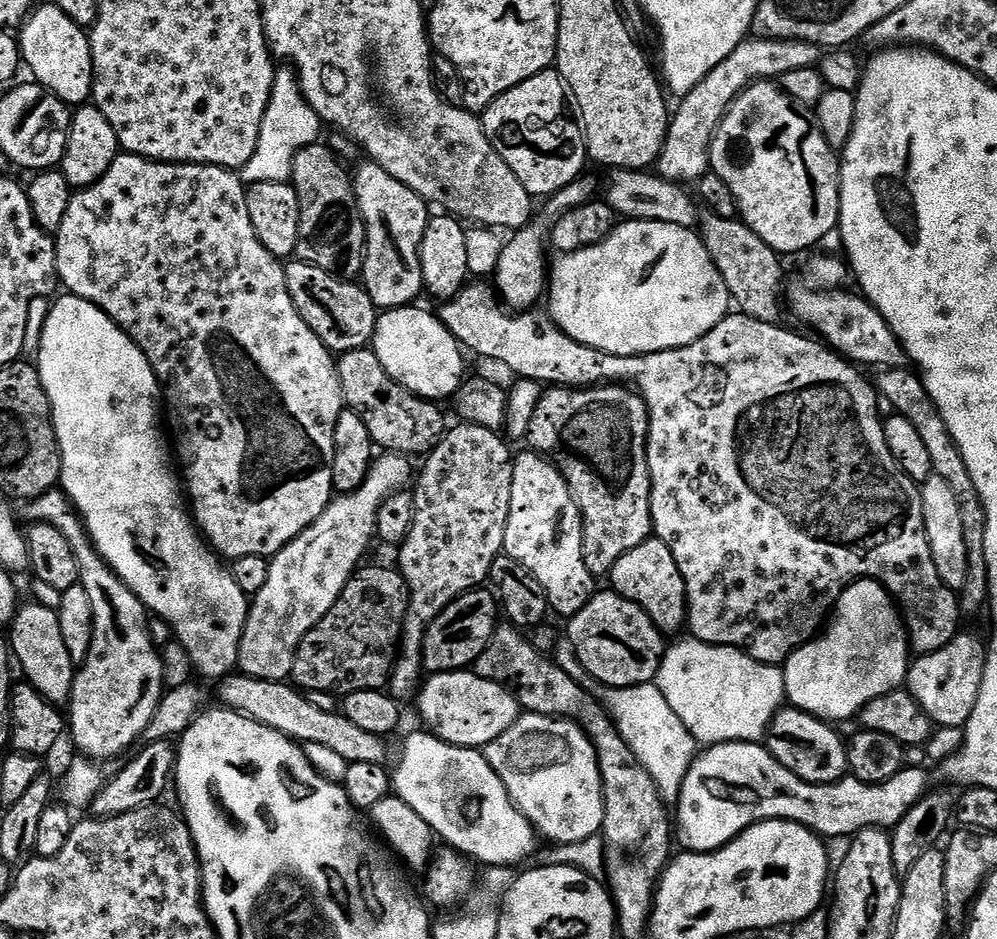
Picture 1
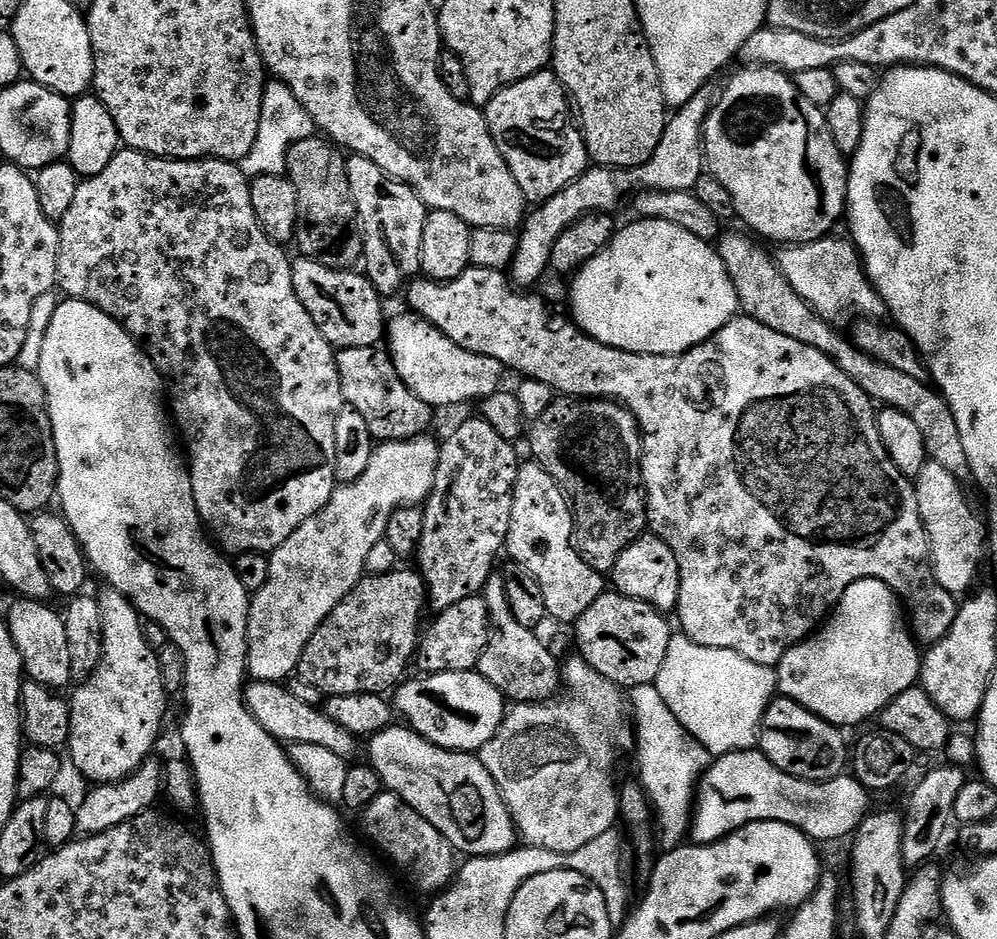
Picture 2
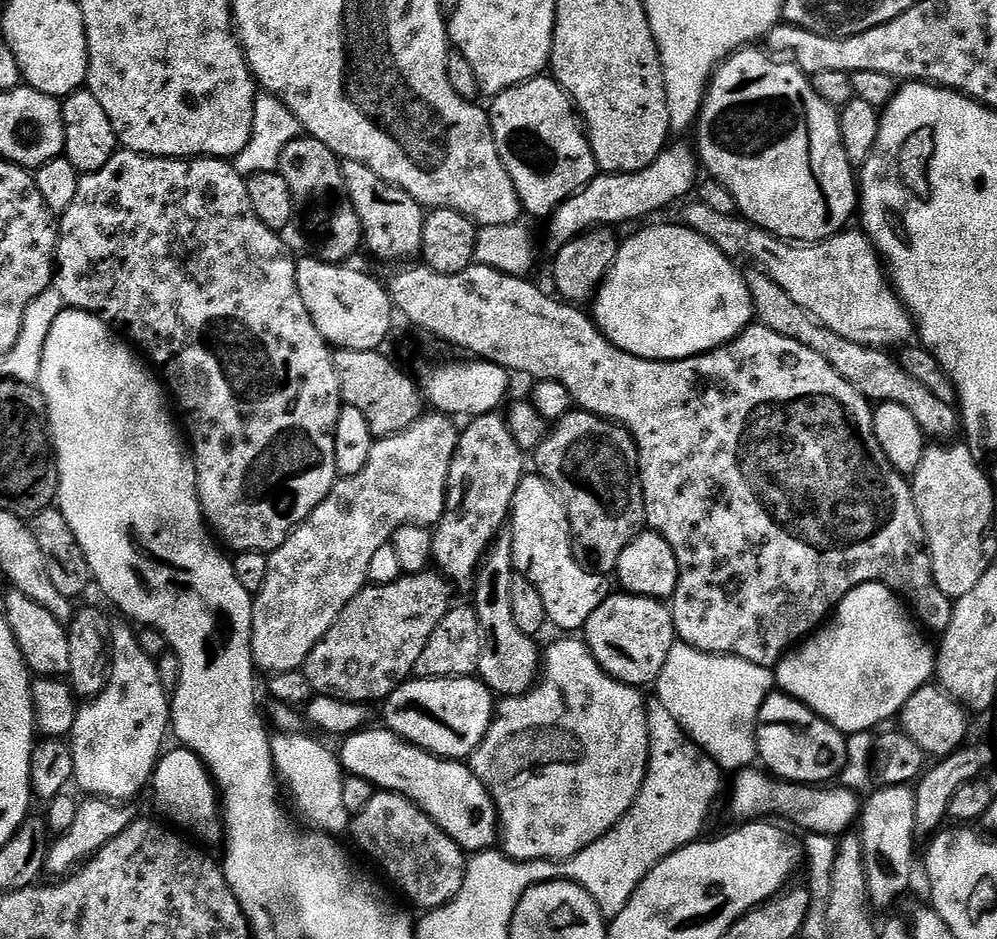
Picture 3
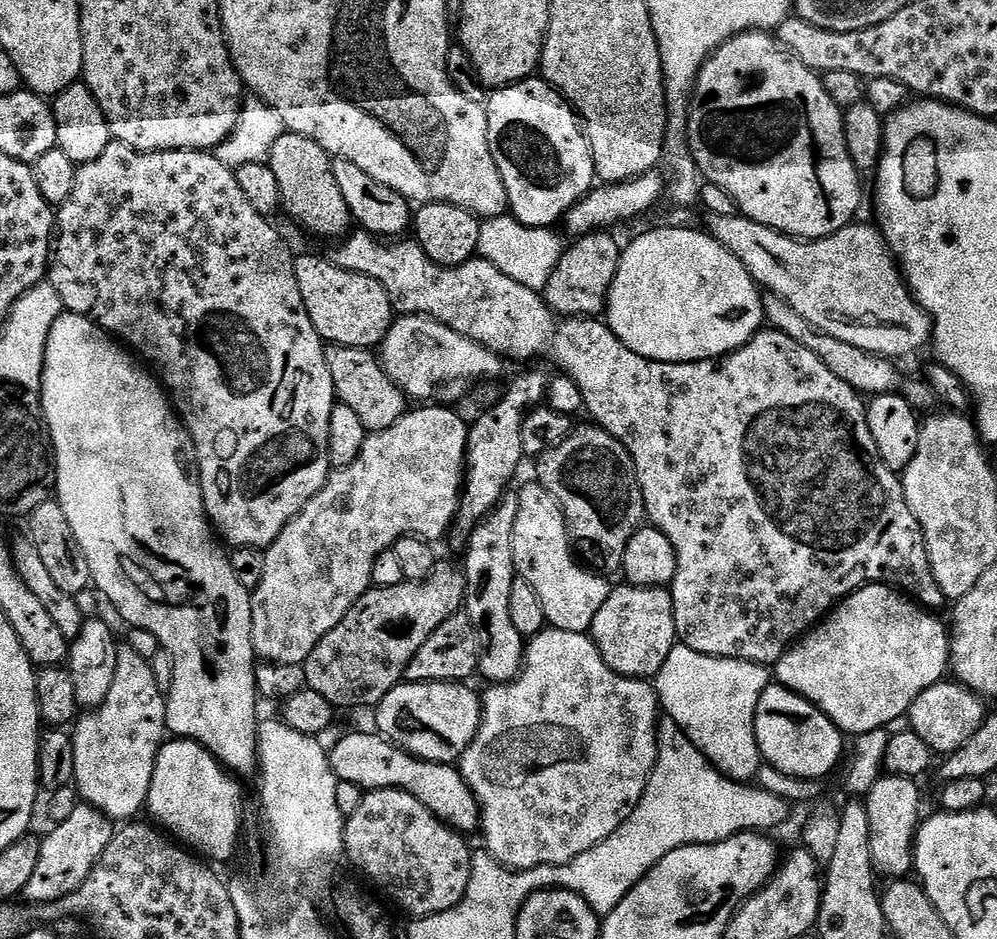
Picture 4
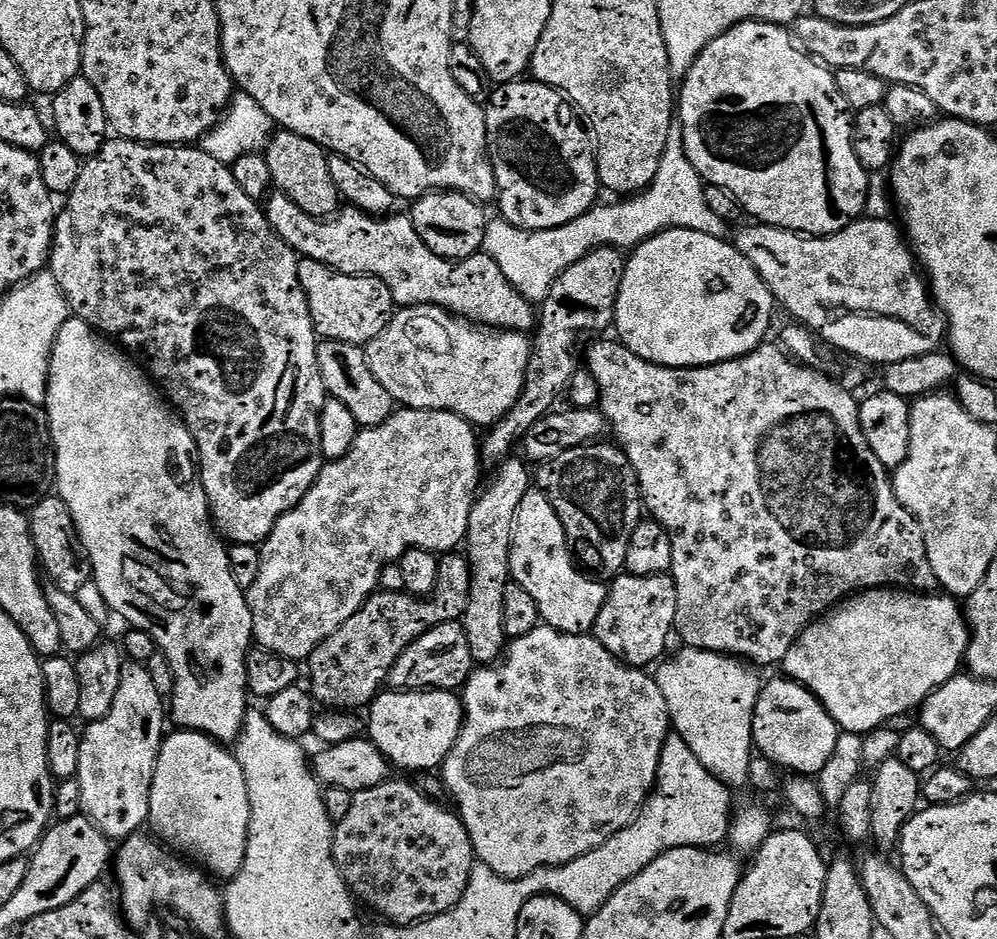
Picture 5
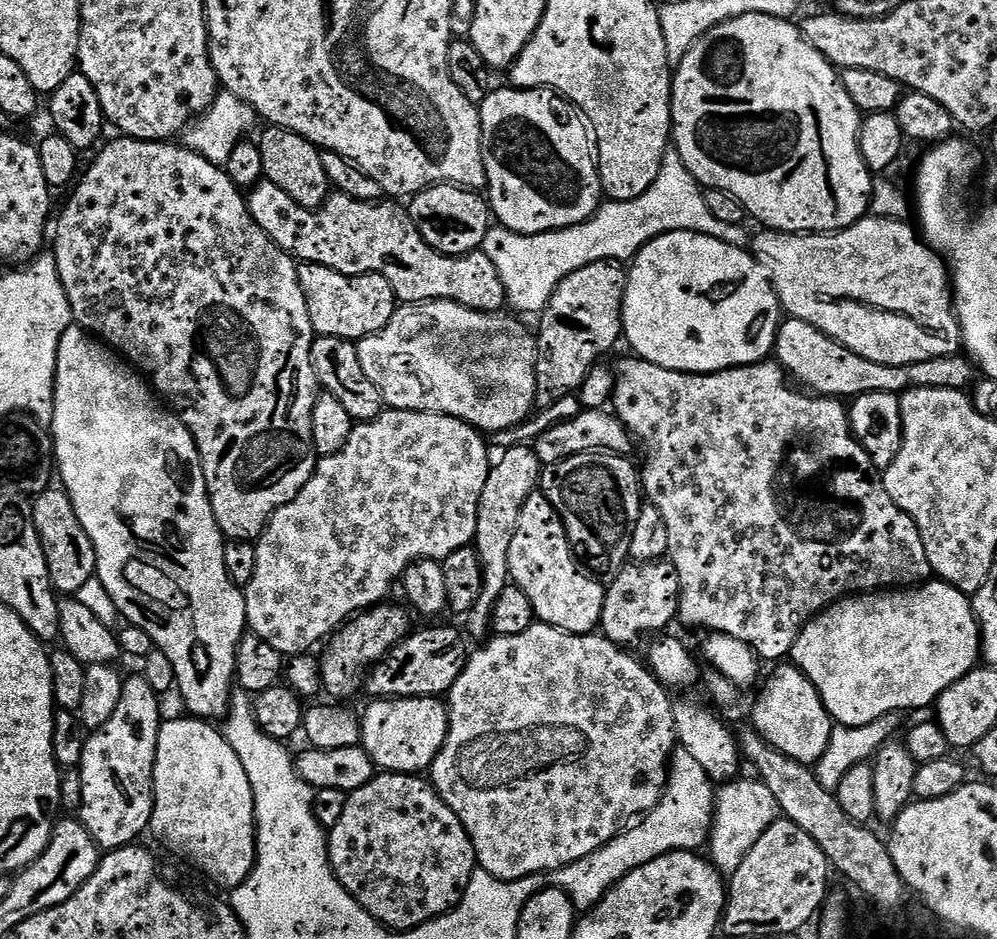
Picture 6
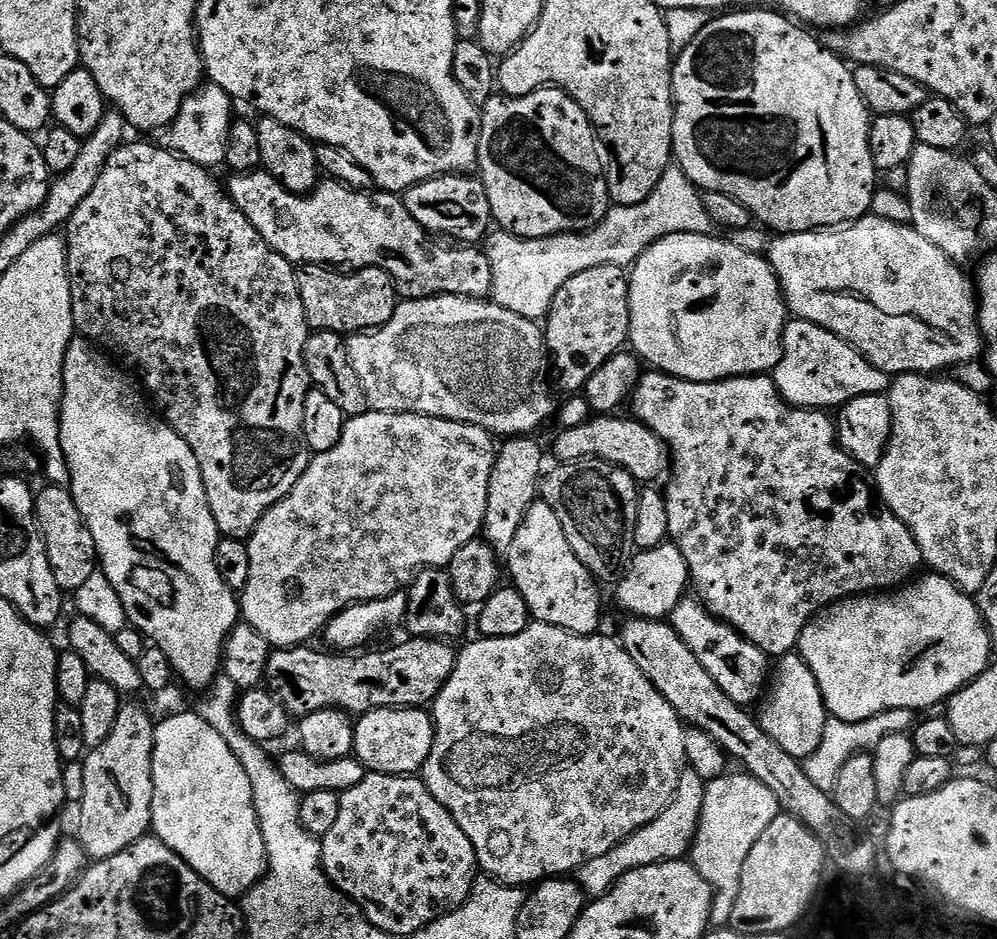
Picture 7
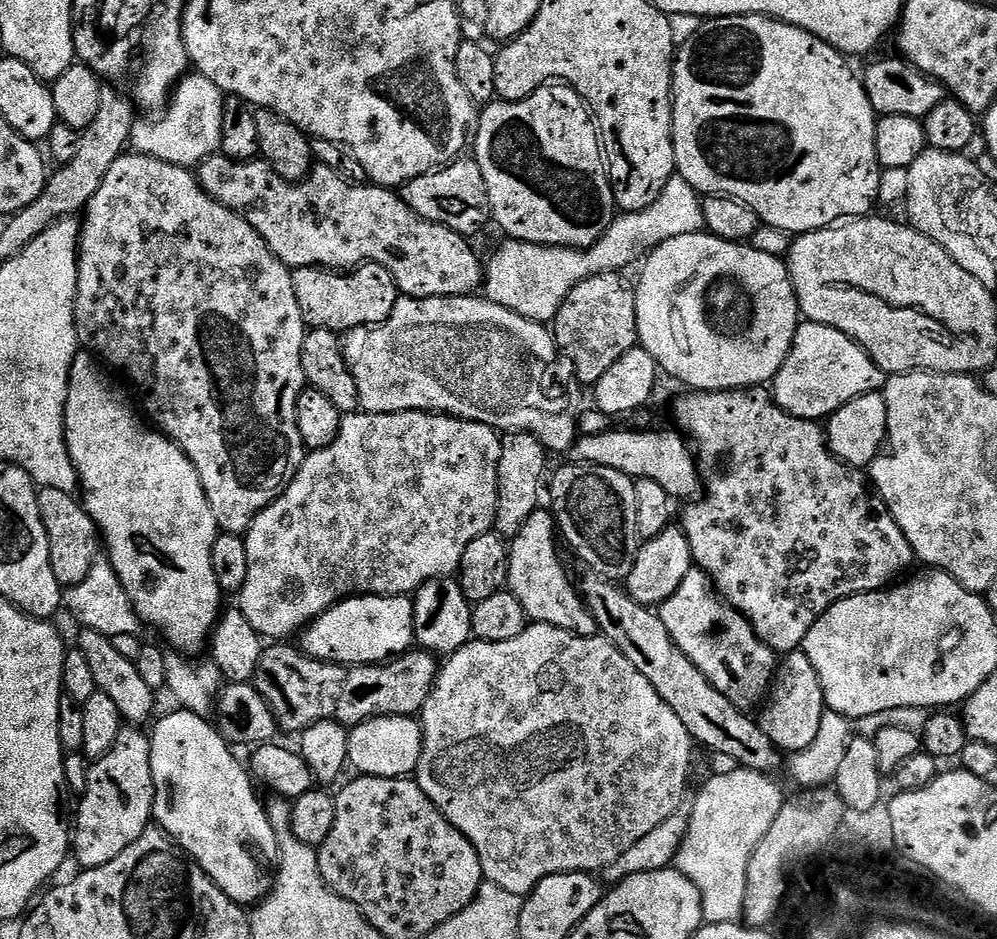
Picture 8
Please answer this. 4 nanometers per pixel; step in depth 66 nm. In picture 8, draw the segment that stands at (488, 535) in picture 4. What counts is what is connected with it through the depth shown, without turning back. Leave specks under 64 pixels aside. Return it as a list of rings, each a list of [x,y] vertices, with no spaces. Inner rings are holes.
[[[514,432],[503,437],[498,462],[498,506],[494,531],[496,535],[511,538],[522,530],[526,518],[541,507],[540,479],[544,476],[544,463],[550,459],[549,453],[538,440],[526,432]]]

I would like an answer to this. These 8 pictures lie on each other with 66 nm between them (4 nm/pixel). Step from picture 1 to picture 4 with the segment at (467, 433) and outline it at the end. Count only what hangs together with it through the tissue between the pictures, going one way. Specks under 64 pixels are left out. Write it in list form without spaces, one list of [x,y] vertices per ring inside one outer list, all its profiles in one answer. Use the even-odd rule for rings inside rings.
[[[532,366],[512,384],[512,389],[497,404],[492,404],[468,430],[468,453],[464,455],[465,481],[460,494],[460,510],[454,521],[454,532],[461,538],[472,535],[476,525],[499,506],[509,491],[508,483],[516,476],[520,463],[526,460],[522,450],[522,422],[533,408],[543,405],[548,394],[550,372],[547,367]]]

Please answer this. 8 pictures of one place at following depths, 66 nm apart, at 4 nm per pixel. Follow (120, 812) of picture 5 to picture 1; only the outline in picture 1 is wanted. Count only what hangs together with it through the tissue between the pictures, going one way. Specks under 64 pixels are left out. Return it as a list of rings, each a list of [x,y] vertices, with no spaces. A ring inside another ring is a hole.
[[[53,490],[42,494],[37,500],[27,501],[26,508],[28,508],[29,521],[38,524],[49,524],[58,530],[62,530],[62,534],[66,534],[66,542],[70,542],[70,546],[76,555],[76,561],[80,567],[80,583],[83,584],[86,594],[90,594],[90,606],[94,606],[94,634],[92,635],[92,645],[88,651],[87,660],[79,665],[76,680],[72,683],[72,699],[70,707],[66,712],[66,724],[70,729],[70,736],[72,732],[72,740],[80,747],[79,755],[87,758],[93,762],[105,762],[104,760],[112,760],[115,756],[120,756],[132,743],[137,739],[138,741],[143,737],[144,731],[150,726],[150,722],[154,718],[154,714],[160,705],[160,698],[164,695],[166,689],[164,686],[164,661],[161,653],[158,651],[155,644],[152,643],[152,636],[148,633],[148,621],[150,619],[149,613],[146,611],[143,602],[131,592],[126,585],[124,585],[118,578],[118,574],[113,570],[107,562],[96,552],[96,547],[92,545],[91,540],[88,538],[88,531],[84,528],[84,522],[76,515],[76,509],[72,507],[71,500],[64,495],[63,491]]]

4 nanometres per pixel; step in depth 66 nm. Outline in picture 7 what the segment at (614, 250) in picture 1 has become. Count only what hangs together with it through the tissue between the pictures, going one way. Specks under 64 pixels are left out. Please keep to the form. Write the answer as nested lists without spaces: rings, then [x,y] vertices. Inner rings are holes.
[[[679,232],[664,236],[658,242],[654,242],[648,249],[631,265],[630,279],[630,348],[633,353],[649,369],[666,372],[669,376],[677,376],[680,380],[690,382],[714,382],[715,380],[729,380],[731,376],[758,376],[768,374],[779,364],[783,354],[783,330],[789,322],[790,313],[788,305],[784,303],[784,292],[780,288],[780,280],[776,271],[772,269],[764,256],[758,254],[746,254],[738,246],[734,246],[727,239],[719,240],[719,235],[703,236],[693,232]]]

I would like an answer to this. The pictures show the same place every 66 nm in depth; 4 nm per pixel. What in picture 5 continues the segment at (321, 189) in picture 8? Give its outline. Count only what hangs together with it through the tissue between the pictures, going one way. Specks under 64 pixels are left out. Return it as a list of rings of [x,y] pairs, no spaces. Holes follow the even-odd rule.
[[[283,194],[269,195],[266,200],[268,225],[294,249],[297,257],[322,262],[326,267],[342,274],[378,278],[386,282],[394,302],[400,308],[429,304],[445,308],[453,316],[475,325],[483,325],[485,328],[508,329],[525,334],[533,331],[538,320],[538,312],[533,301],[518,294],[518,290],[514,290],[514,286],[506,282],[506,274],[498,270],[498,262],[494,262],[494,258],[490,258],[482,250],[473,256],[467,256],[464,260],[447,260],[434,254],[434,250],[430,250],[430,246],[426,246],[426,242],[418,238],[418,230],[414,230],[412,221],[407,215],[388,214],[383,218],[377,218],[375,215],[360,211],[355,206],[346,208],[327,218],[321,218],[306,214],[289,196]]]

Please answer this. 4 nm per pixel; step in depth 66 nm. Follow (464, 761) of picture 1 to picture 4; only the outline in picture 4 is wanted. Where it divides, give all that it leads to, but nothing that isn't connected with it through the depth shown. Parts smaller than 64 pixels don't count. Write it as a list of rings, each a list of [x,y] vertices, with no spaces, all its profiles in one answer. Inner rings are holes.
[[[375,731],[372,732],[352,732],[349,736],[342,737],[336,745],[331,745],[328,761],[332,764],[337,781],[354,782],[354,786],[365,790],[374,788],[406,790],[410,794],[414,794],[414,798],[418,798],[418,802],[422,802],[422,806],[429,808],[443,824],[450,825],[457,832],[469,834],[468,832],[477,831],[480,828],[480,807],[470,790],[470,786],[466,786],[459,767],[430,762],[417,756],[411,756],[406,750],[396,747],[392,741],[384,739]]]

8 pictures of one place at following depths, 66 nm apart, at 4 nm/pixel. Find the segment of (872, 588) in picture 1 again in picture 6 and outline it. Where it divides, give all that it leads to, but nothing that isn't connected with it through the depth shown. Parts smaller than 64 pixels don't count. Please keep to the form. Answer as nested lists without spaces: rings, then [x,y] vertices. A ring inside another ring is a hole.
[[[933,578],[919,586],[909,586],[903,590],[877,590],[863,594],[853,594],[845,596],[842,600],[837,600],[835,604],[825,608],[820,615],[813,618],[810,623],[798,634],[790,653],[791,663],[810,678],[812,685],[818,690],[822,702],[826,706],[829,716],[837,725],[846,727],[866,726],[867,723],[874,722],[875,719],[882,718],[891,712],[907,713],[907,708],[924,708],[935,705],[938,697],[945,692],[954,682],[958,682],[977,667],[981,659],[980,651],[980,621],[977,620],[972,609],[971,599],[965,593],[959,592],[952,584],[946,584],[939,578]]]

